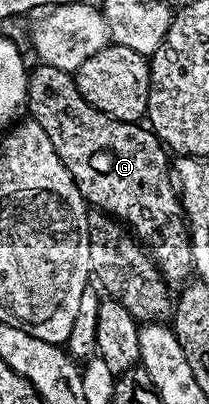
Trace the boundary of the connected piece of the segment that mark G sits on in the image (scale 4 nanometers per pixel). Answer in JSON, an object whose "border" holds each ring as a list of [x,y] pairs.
{"border":[[[44,63],[30,68],[25,111],[53,141],[53,149],[63,158],[83,200],[125,221],[130,234],[147,249],[168,284],[190,280],[193,260],[187,216],[169,163],[167,167],[168,152],[150,126],[117,121],[101,113],[101,109],[93,109],[81,97],[72,72]]]}

